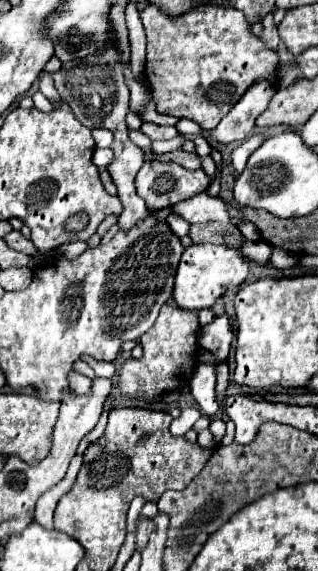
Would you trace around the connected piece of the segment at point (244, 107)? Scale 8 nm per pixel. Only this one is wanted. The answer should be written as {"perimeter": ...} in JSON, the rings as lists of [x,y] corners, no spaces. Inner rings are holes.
{"perimeter":[[[275,73],[273,77],[265,77],[247,89],[247,93],[239,99],[239,103],[219,121],[219,125],[211,131],[199,129],[199,125],[191,119],[179,119],[175,125],[183,135],[201,135],[209,137],[217,143],[237,143],[251,135],[255,129],[255,119],[265,111],[269,99],[275,95]]]}

